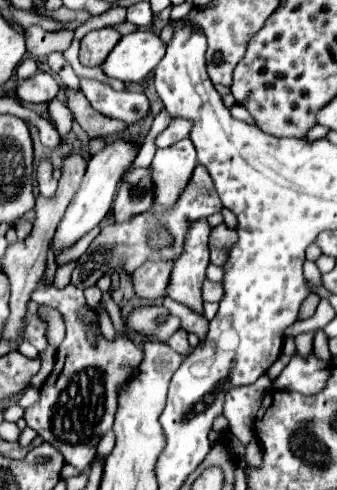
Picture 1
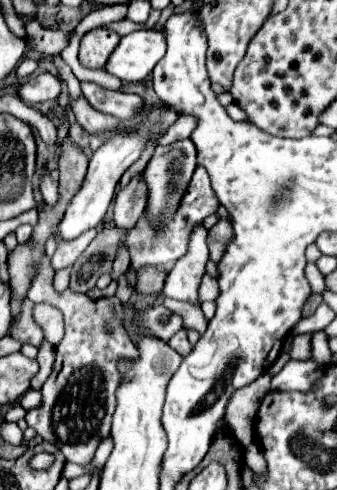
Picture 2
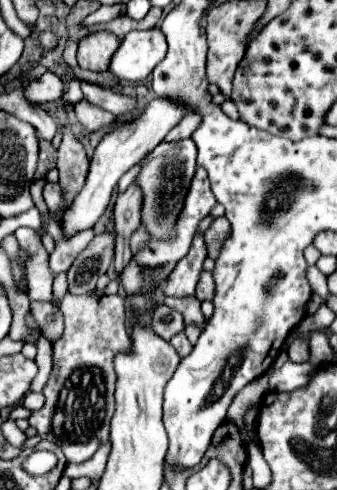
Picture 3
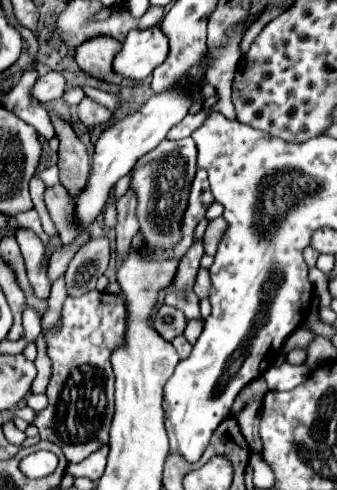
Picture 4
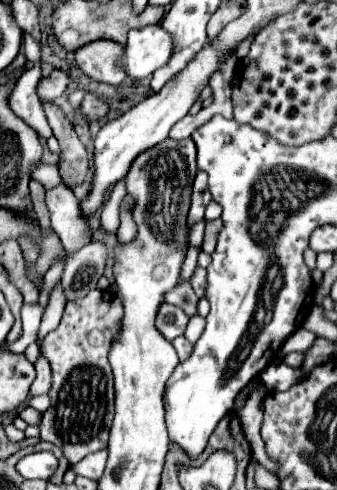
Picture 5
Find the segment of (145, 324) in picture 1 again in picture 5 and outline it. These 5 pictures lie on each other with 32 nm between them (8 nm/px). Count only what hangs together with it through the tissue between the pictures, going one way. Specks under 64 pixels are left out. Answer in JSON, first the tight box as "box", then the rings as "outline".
{"box":[156,302,190,340],"outline":[[[164,302],[164,304],[160,306],[156,324],[158,324],[158,328],[160,328],[160,332],[162,332],[162,336],[164,336],[166,340],[174,340],[174,338],[178,338],[178,336],[184,334],[188,320],[190,320],[190,318],[184,314],[184,310],[180,310],[180,308],[176,308],[176,306]]]}

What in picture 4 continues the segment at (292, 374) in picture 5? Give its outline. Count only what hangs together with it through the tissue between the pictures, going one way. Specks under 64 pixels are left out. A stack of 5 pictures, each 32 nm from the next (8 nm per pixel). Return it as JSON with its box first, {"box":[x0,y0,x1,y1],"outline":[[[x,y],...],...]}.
{"box":[264,364,308,390],"outline":[[[282,364],[282,366],[270,366],[264,374],[264,380],[268,384],[268,390],[292,390],[294,386],[302,384],[308,376],[306,366],[292,366],[292,364]]]}

